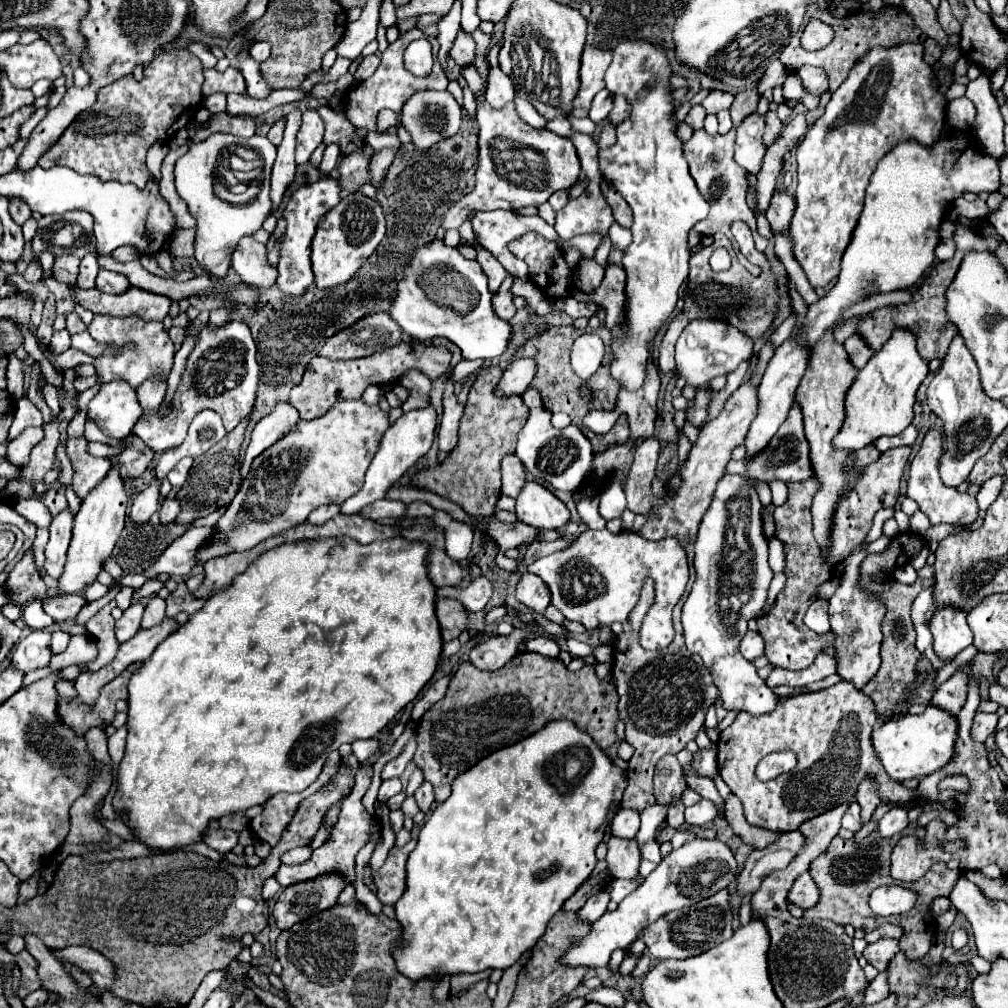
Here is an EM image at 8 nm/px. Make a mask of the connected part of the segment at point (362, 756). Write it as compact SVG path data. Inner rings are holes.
M375 738L353 742L353 754L359 758L359 762L369 760L377 750L379 750L379 740L375 740Z

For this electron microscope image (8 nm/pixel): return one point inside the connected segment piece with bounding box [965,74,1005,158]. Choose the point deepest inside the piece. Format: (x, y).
(988, 126)

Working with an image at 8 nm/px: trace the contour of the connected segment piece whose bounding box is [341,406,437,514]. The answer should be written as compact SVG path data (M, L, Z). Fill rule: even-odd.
M427 406L423 410L411 410L411 412L403 414L395 424L391 424L389 430L383 434L379 450L367 470L363 488L355 496L351 496L347 502L341 504L341 514L355 514L357 510L361 510L361 506L367 506L367 504L383 498L385 492L393 486L393 482L397 482L421 456L427 454L427 450L433 444L435 426L437 426L437 412L431 406Z

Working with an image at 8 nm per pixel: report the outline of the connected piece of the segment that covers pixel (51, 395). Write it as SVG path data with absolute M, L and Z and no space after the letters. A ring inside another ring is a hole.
M46 384L42 392L47 405L53 410L53 416L57 416L61 410L58 403L57 388L51 384Z

